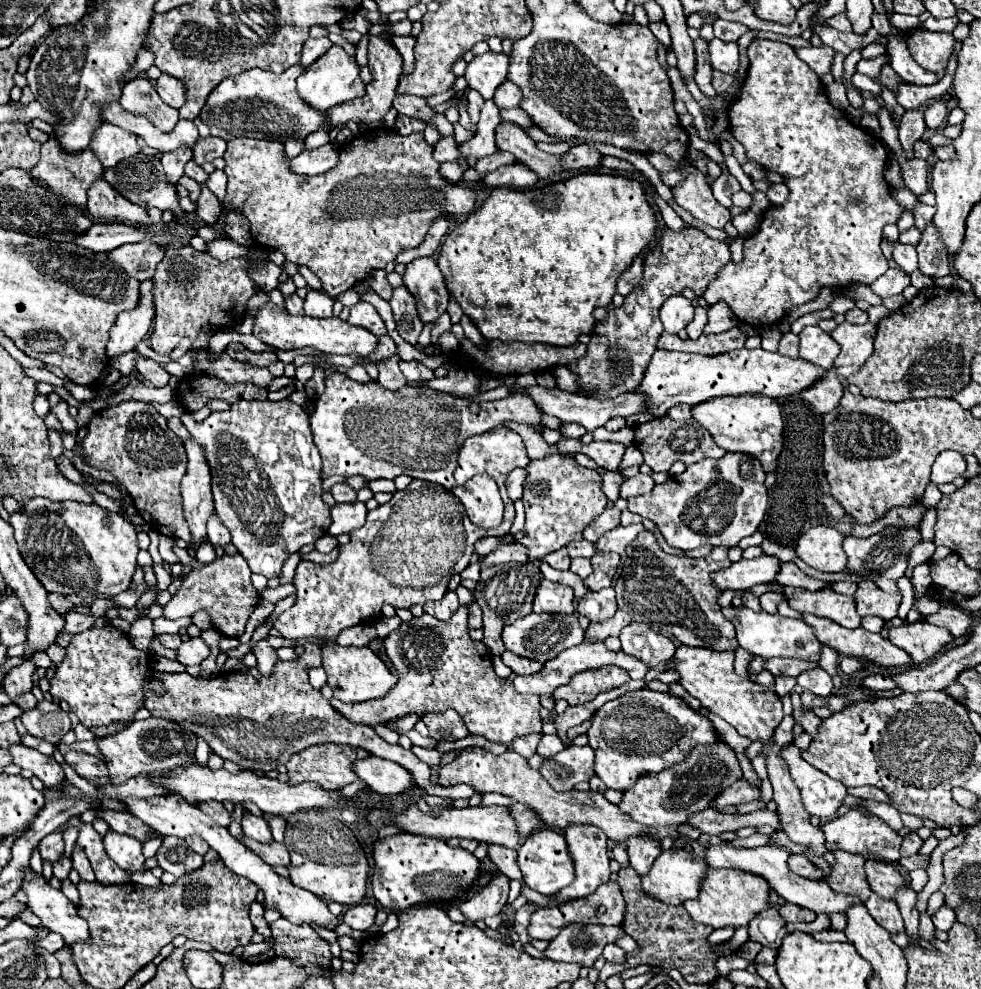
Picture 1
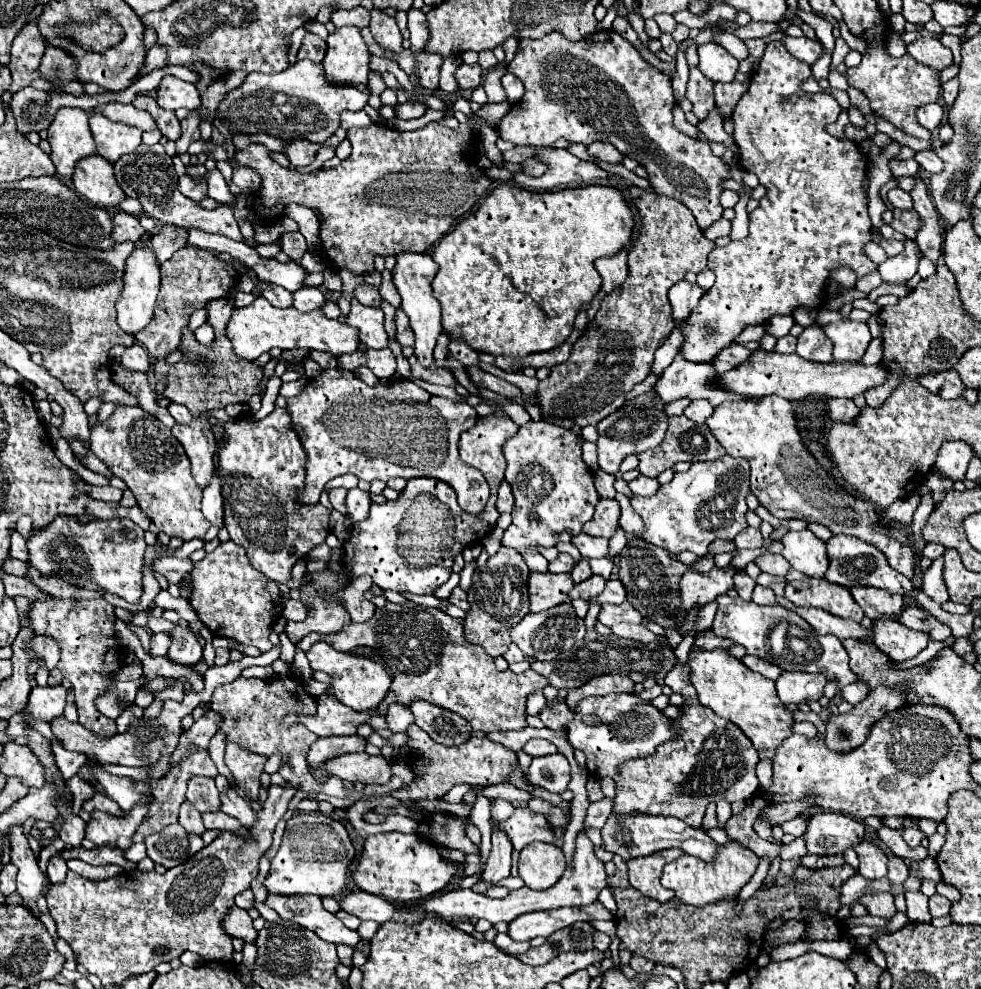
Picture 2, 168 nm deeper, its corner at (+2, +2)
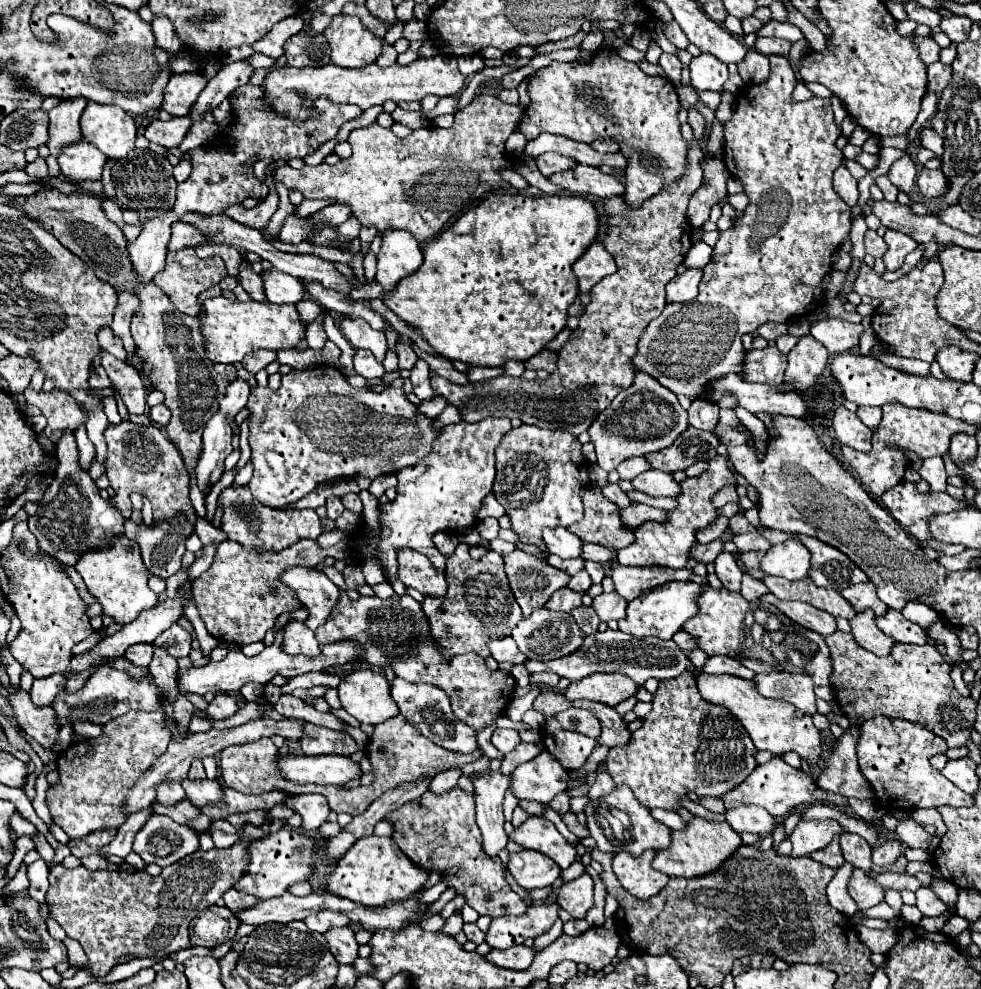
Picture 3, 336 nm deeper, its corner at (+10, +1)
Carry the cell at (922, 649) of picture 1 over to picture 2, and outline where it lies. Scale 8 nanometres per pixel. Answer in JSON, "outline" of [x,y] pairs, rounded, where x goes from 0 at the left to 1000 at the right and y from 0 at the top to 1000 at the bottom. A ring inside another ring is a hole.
{"outline":[[[896,625],[890,629],[888,647],[908,667],[920,669],[933,665],[945,653],[947,643],[943,639],[927,637],[914,625]]]}

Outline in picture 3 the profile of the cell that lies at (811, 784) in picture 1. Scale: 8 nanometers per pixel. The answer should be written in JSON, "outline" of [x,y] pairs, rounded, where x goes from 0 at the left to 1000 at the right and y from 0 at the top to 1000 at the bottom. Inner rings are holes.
{"outline":[[[755,814],[755,816],[743,818],[739,822],[739,826],[741,826],[741,832],[751,842],[764,840],[764,842],[772,842],[772,844],[784,844],[792,836],[792,826],[784,824],[784,820],[780,820],[778,816],[772,816],[772,814]]]}

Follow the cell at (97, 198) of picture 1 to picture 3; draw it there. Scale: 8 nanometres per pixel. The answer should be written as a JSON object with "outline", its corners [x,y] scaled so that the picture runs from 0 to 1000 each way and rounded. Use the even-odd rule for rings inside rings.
{"outline":[[[83,143],[74,149],[66,149],[66,153],[62,153],[60,157],[60,169],[62,169],[62,177],[68,183],[103,183],[103,175],[105,169],[109,165],[109,159],[103,157],[103,153],[99,153],[99,149]]]}

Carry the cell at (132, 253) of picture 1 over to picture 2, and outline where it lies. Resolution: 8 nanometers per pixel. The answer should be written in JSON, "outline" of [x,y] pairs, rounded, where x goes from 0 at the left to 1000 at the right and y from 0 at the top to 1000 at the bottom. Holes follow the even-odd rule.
{"outline":[[[166,229],[158,239],[154,239],[152,245],[142,247],[150,249],[160,257],[162,267],[172,263],[180,253],[191,249],[191,231],[180,231],[180,229]]]}

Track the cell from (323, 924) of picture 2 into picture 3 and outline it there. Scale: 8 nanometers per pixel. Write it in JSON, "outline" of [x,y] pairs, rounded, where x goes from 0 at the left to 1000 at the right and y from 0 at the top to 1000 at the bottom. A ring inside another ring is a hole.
{"outline":[[[341,937],[337,941],[333,941],[329,945],[335,953],[335,960],[339,964],[339,968],[344,970],[344,974],[348,976],[358,976],[360,970],[364,968],[364,951],[362,951],[362,945],[358,941],[358,937]]]}

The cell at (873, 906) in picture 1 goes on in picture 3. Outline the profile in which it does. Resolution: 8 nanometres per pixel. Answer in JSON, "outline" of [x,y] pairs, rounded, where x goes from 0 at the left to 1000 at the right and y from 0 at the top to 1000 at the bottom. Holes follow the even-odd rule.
{"outline":[[[874,879],[867,885],[867,891],[865,891],[863,901],[872,909],[872,913],[874,913],[874,917],[878,921],[900,913],[900,907],[902,907],[900,899],[894,897],[894,893],[890,893],[890,889],[884,883],[874,881]]]}

